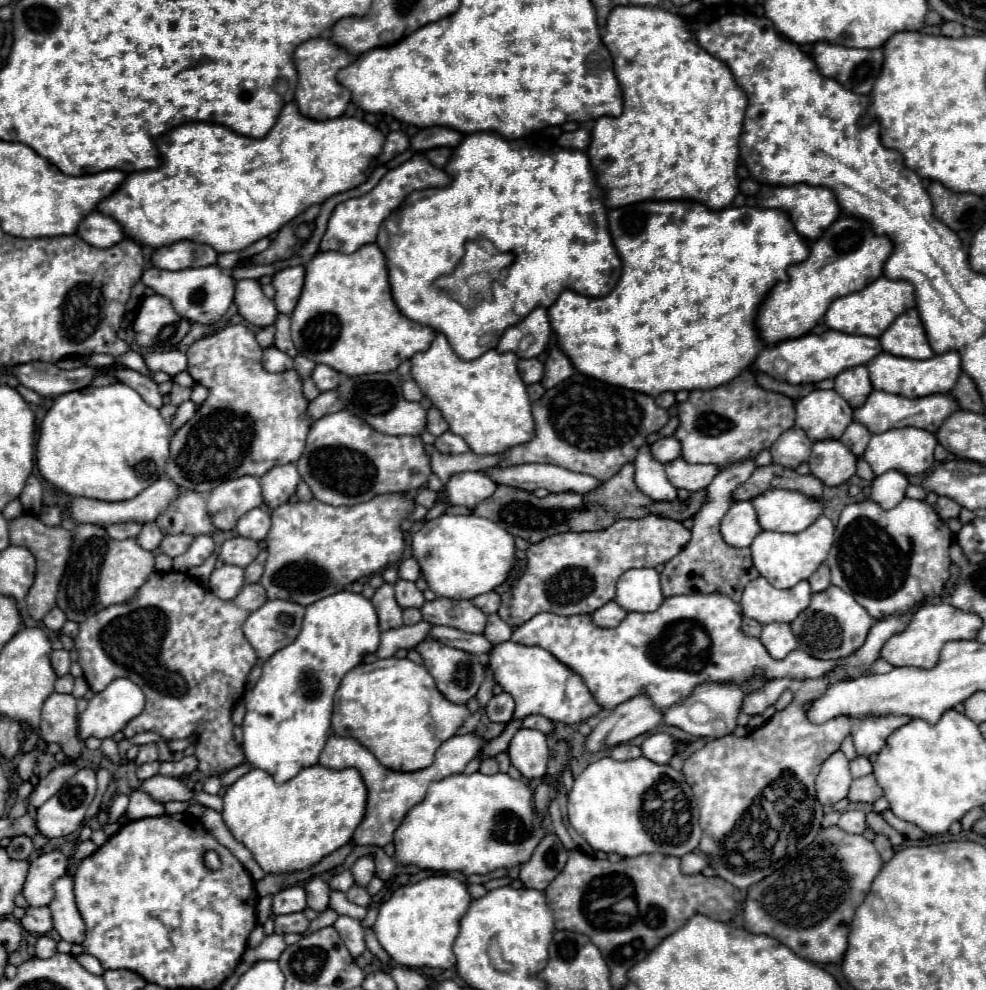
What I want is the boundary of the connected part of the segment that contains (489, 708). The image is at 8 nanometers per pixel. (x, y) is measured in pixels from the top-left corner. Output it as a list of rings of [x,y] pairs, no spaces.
[[[500,693],[500,695],[494,695],[488,705],[486,705],[486,713],[490,717],[490,721],[496,721],[496,723],[510,723],[512,719],[512,713],[514,713],[514,699],[510,693]]]

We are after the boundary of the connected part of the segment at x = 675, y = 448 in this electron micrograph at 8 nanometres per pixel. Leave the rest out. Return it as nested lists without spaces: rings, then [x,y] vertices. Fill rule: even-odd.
[[[660,437],[652,443],[652,455],[660,463],[668,463],[680,457],[680,441],[676,437]]]

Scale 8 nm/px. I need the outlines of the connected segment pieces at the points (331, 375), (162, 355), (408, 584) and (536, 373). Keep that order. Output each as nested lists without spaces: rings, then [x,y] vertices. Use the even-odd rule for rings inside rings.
[[[316,365],[316,369],[312,371],[312,379],[318,385],[320,391],[328,391],[328,389],[336,389],[340,385],[340,373],[330,369],[328,365]]]
[[[178,349],[160,351],[160,353],[144,353],[142,359],[150,371],[164,371],[172,377],[180,371],[186,371],[186,363],[188,363],[186,355],[180,353]]]
[[[398,579],[394,587],[396,587],[396,601],[398,601],[398,605],[402,609],[406,609],[406,607],[422,607],[424,605],[424,595],[416,587],[414,581]]]
[[[520,359],[518,361],[518,371],[522,375],[522,381],[526,385],[530,383],[538,383],[542,379],[542,373],[544,373],[544,365],[538,361],[538,359]]]

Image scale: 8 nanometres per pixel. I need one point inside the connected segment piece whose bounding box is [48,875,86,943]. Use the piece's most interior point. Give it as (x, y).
(67, 921)

